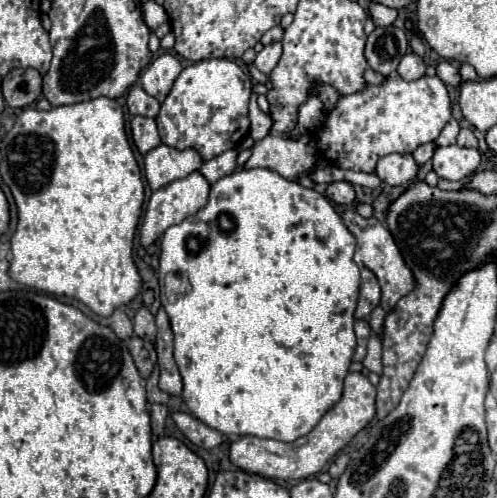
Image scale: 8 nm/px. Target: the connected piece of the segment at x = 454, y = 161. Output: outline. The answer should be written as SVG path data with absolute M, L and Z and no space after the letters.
M459 145L439 147L433 155L433 171L439 179L461 181L463 177L477 171L481 163L481 153L477 149L467 149Z

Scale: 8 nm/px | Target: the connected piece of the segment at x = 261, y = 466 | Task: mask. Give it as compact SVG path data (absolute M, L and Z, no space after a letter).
M349 373L345 377L345 387L341 401L335 403L321 421L313 427L313 431L305 437L299 437L293 443L283 443L275 439L259 439L251 435L243 435L229 447L229 461L243 471L257 473L271 479L305 479L317 475L327 461L343 449L375 415L375 387L361 373Z

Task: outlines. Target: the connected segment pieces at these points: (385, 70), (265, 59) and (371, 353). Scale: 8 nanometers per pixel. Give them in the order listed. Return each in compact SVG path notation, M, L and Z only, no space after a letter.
M377 27L365 45L365 57L375 73L391 75L397 69L399 59L407 53L407 37L397 27Z
M271 43L271 45L265 45L265 47L257 53L255 67L257 67L261 73L269 75L269 73L277 67L279 59L281 59L281 43Z
M373 335L367 345L367 357L363 359L363 367L381 375L381 339Z

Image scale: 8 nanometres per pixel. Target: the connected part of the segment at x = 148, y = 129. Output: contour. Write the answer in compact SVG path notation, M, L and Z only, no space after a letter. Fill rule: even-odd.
M133 117L133 121L131 121L131 131L133 131L135 147L139 149L141 155L145 155L147 151L151 151L151 149L155 149L157 145L161 145L155 119L149 119L149 117Z

